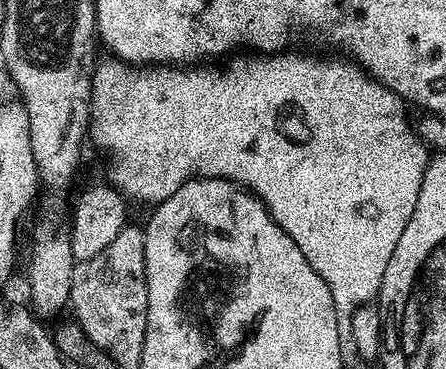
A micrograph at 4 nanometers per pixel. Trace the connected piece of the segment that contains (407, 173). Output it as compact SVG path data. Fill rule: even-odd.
M240 52L229 57L225 61L229 62L221 70L216 64L192 64L187 68L180 64L156 64L151 68L137 68L119 60L101 61L94 70L94 125L90 130L90 138L96 141L98 149L105 150L112 157L112 167L108 170L112 177L111 185L121 194L137 198L140 202L164 202L174 192L178 192L182 184L194 178L225 178L227 182L234 182L255 194L268 209L268 215L282 228L282 232L286 232L286 236L290 236L290 240L302 248L302 256L306 256L310 268L314 268L314 272L326 280L326 288L330 288L330 296L334 296L340 337L348 340L352 336L352 313L360 306L369 305L379 295L382 276L386 276L386 264L390 264L390 256L394 256L394 244L398 244L402 228L406 228L406 224L410 224L410 216L414 216L414 204L418 204L418 192L422 188L422 176L428 167L430 150L417 136L410 118L408 122L404 115L405 99L375 81L355 61L339 62L332 58L329 62L323 62L320 58L292 53Z

